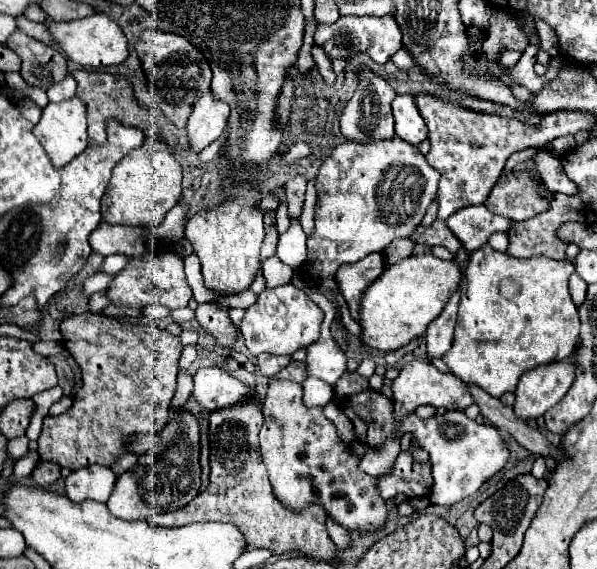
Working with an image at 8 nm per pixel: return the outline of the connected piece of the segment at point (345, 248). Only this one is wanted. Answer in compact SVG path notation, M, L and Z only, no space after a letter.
M398 136L392 140L372 142L372 144L360 144L360 142L344 142L332 150L332 154L324 160L320 166L316 178L316 214L314 214L314 234L308 238L308 260L300 266L300 274L304 278L310 278L318 284L318 288L334 300L338 294L334 274L342 264L358 262L360 258L382 252L392 240L396 238L408 238L410 232L422 222L426 208L436 196L440 174L436 168L432 168L424 154L420 154L418 146L412 146L408 142L402 142Z

